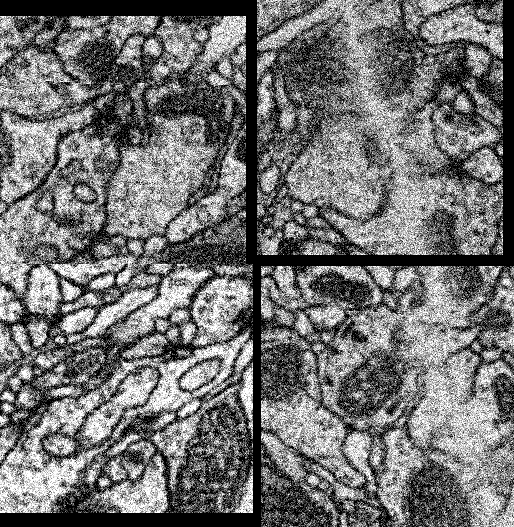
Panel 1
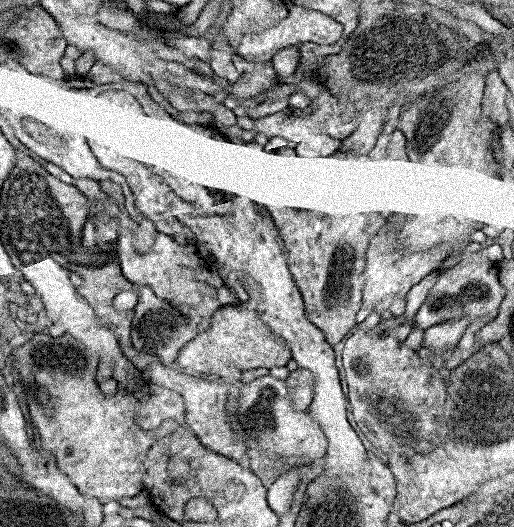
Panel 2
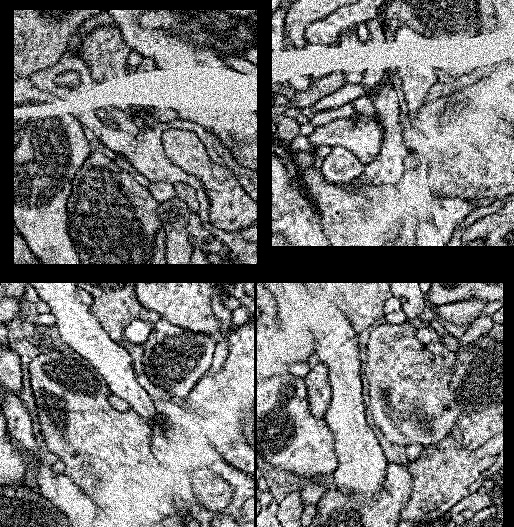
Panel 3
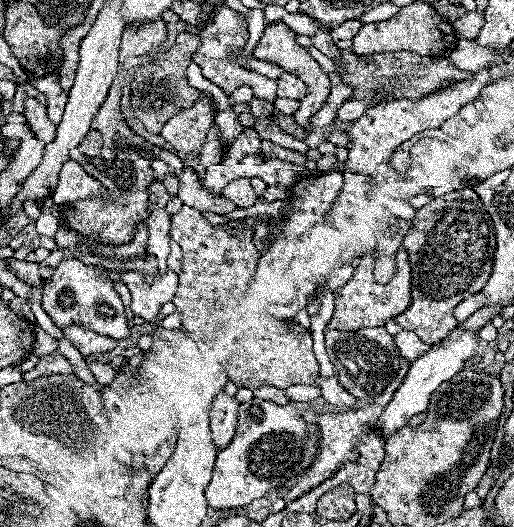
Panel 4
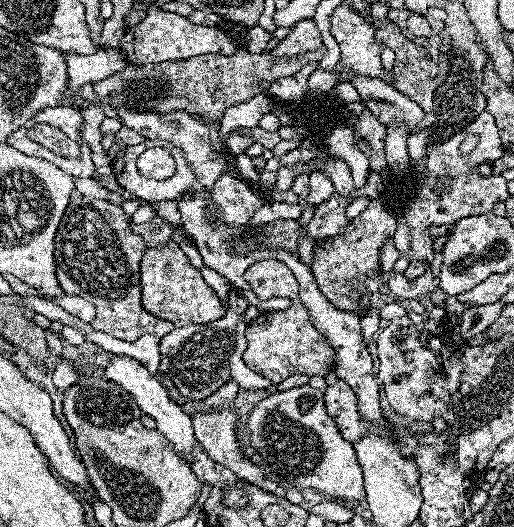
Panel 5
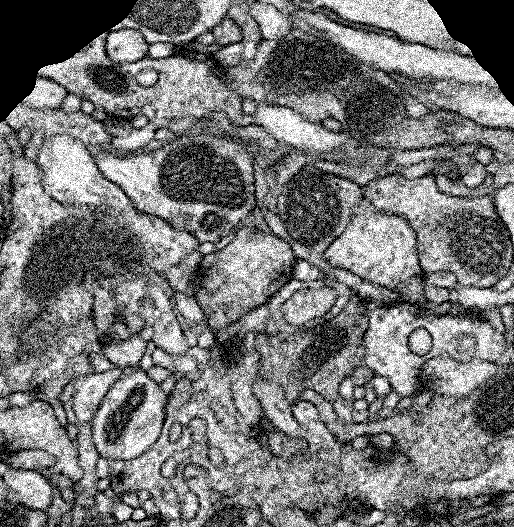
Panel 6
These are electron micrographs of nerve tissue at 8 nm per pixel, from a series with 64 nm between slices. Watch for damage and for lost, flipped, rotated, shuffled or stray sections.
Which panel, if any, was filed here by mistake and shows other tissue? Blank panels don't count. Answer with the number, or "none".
none

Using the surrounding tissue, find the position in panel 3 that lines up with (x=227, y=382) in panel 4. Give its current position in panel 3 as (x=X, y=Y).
(x=316, y=358)

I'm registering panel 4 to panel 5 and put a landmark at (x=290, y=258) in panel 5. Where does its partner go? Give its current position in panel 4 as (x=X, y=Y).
(x=277, y=258)

